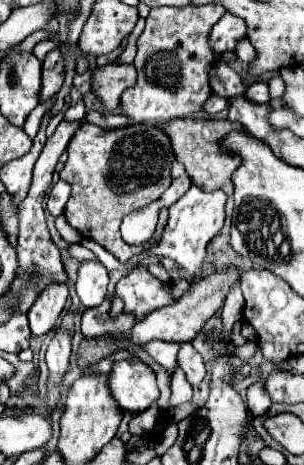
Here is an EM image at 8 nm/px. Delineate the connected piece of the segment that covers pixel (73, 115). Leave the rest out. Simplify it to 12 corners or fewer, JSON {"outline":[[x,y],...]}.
{"outline":[[84,99],[66,111],[68,121],[84,119],[86,107]]}

